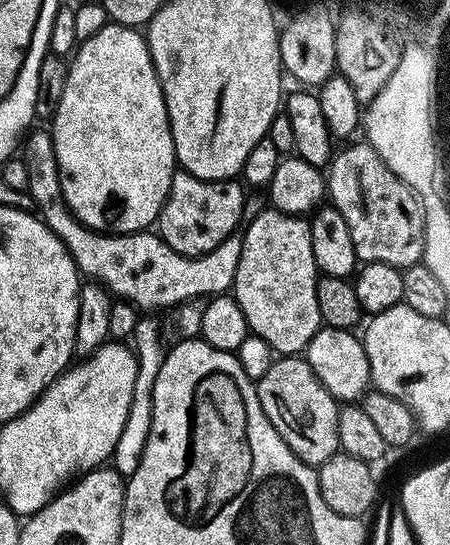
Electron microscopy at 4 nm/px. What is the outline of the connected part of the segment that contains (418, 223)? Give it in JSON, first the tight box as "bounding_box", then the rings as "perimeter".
{"bounding_box":[325,142,425,270],"perimeter":[[[366,142],[348,143],[334,153],[325,172],[330,207],[341,210],[349,225],[356,261],[363,264],[385,262],[400,270],[420,263],[425,242],[423,205],[418,196]]]}

